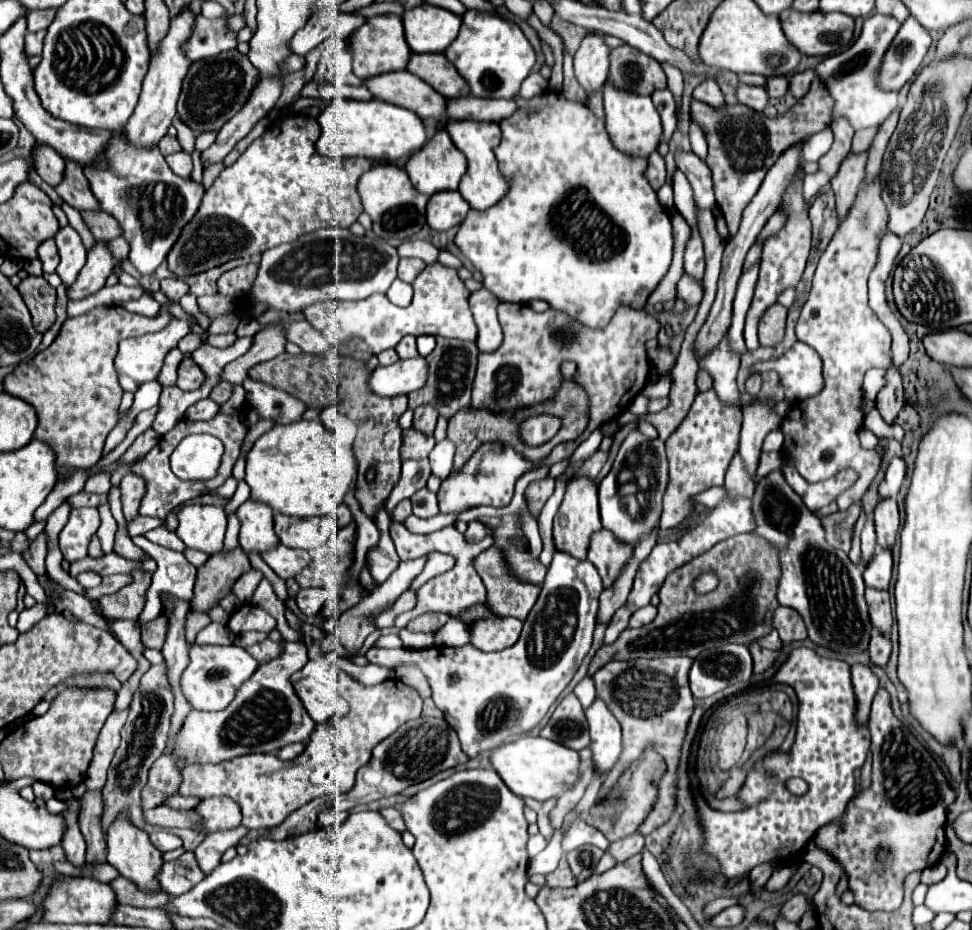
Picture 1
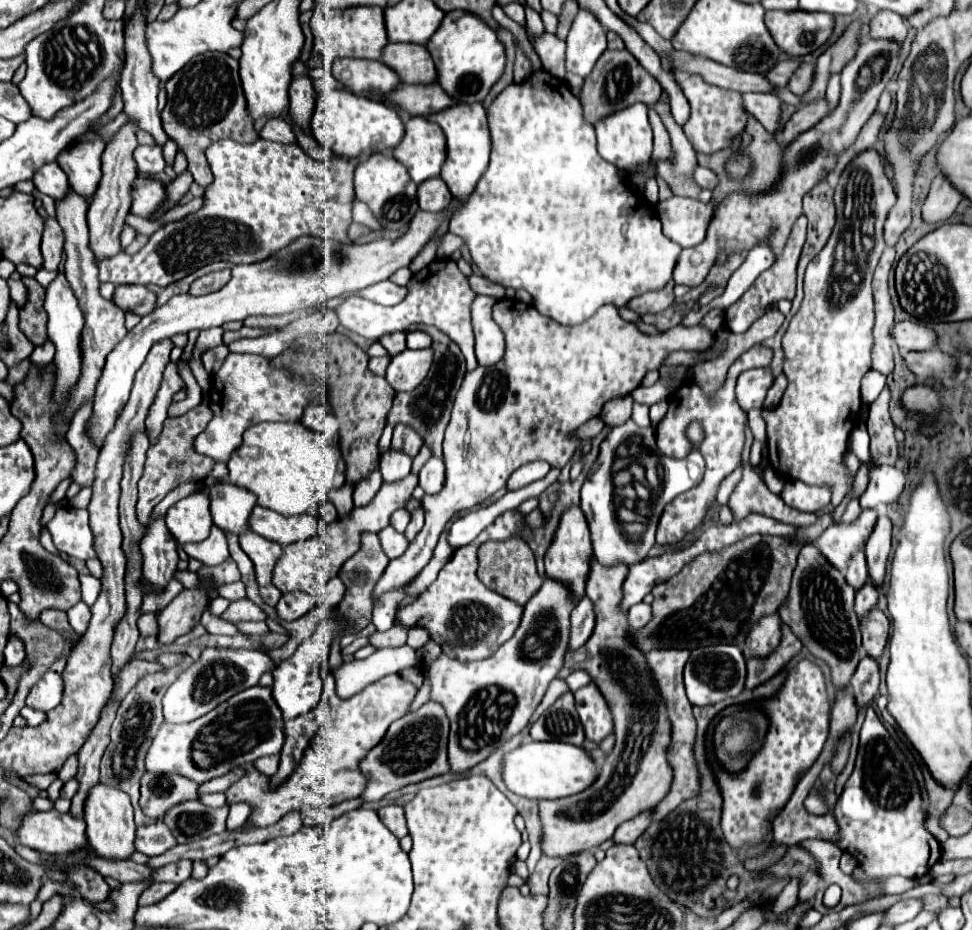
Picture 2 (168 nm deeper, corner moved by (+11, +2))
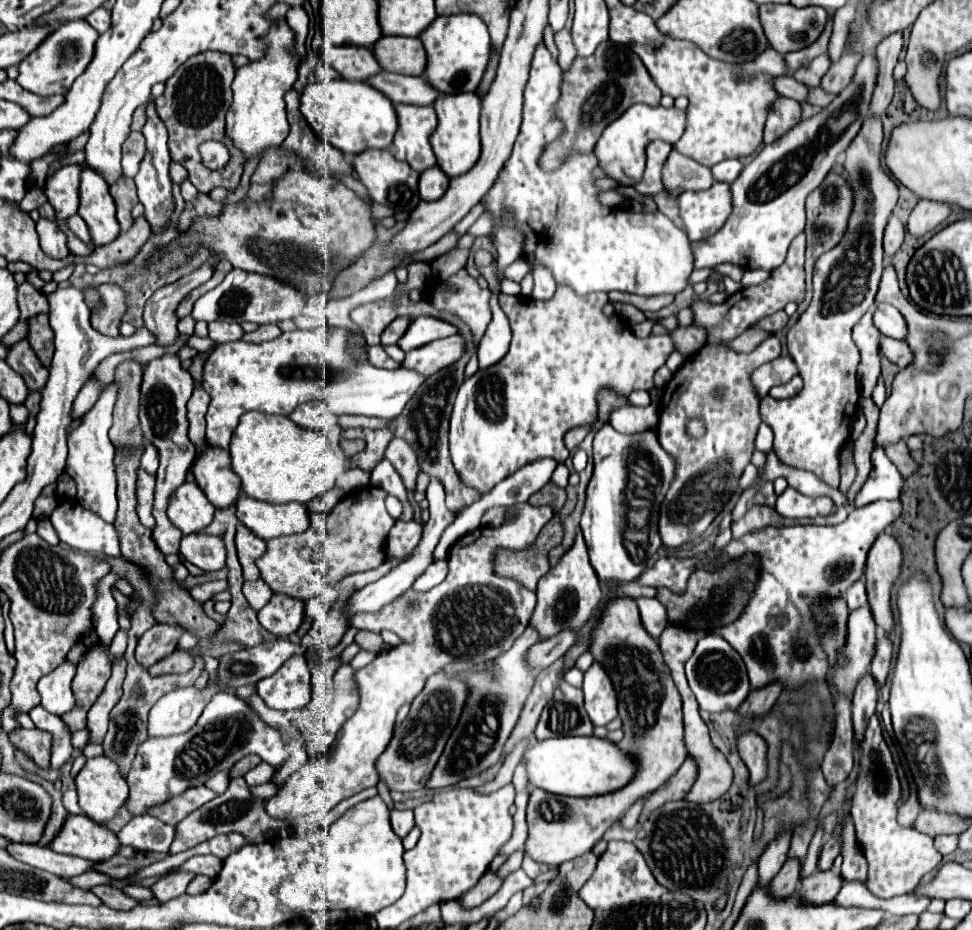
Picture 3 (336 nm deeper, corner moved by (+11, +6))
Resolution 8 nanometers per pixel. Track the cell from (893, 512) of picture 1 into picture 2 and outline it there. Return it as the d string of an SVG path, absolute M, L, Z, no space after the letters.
M880 515L870 539L866 541L866 559L868 559L868 577L880 589L886 575L888 555L892 549L892 523L886 515Z

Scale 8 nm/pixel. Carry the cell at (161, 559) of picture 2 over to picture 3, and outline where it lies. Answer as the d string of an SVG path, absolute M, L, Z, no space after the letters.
M162 355L158 359L152 359L150 365L144 369L144 381L142 381L142 401L140 401L140 421L144 427L144 439L150 441L158 453L160 453L160 467L156 473L156 493L154 493L154 519L156 525L152 529L152 539L156 547L164 553L178 553L180 549L180 529L176 529L166 515L170 495L186 481L186 471L192 465L196 457L194 445L188 441L188 409L186 403L192 395L194 381L188 371L180 367L180 361L176 355Z

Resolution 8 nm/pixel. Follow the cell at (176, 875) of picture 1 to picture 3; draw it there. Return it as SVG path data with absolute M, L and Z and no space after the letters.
M12 843L8 847L8 851L12 853L12 857L36 867L36 869L42 869L42 871L48 871L48 873L54 873L62 879L70 879L74 875L80 875L80 873L86 873L86 871L92 871L94 869L94 861L88 861L88 859L82 859L82 857L72 857L72 855L62 855L62 853L56 853L44 845L28 845L28 843Z

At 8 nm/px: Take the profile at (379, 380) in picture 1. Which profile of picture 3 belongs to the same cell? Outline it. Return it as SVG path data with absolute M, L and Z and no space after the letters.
M452 335L448 339L438 339L420 349L408 351L402 361L402 367L414 369L416 373L430 377L432 373L444 369L444 365L452 365L452 361L458 361L462 351L464 339L460 335Z

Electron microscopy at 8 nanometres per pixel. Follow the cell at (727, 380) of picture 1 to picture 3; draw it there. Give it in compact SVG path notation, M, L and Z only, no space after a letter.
M558 289L550 301L534 301L524 295L500 295L500 307L512 327L510 351L496 365L466 377L458 389L452 410L450 455L460 479L466 485L486 493L496 483L534 459L552 457L558 463L564 463L570 455L562 441L564 433L572 427L594 423L598 419L596 397L602 389L610 389L620 397L628 397L636 389L648 391L654 387L652 377L656 369L660 369L670 353L676 351L672 335L648 335L640 339L626 323L622 323L618 315L604 315L602 309L606 303L606 293L576 297L570 289Z

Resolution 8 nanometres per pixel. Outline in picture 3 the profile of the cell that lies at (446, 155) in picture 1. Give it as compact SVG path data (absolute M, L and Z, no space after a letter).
M396 105L398 131L390 151L400 159L408 161L418 173L436 165L434 151L430 147L430 135L434 133L438 119L432 105Z

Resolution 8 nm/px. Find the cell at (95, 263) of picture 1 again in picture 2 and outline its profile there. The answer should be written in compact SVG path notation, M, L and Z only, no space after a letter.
M134 121L126 123L116 135L114 139L106 145L104 153L102 153L102 181L98 185L96 195L90 201L88 207L88 227L90 227L90 247L96 255L96 259L104 259L104 257L112 257L120 251L120 231L124 225L124 219L130 211L132 205L132 183L136 179L136 163L134 163L134 149L138 145L136 141L136 131L138 125Z

